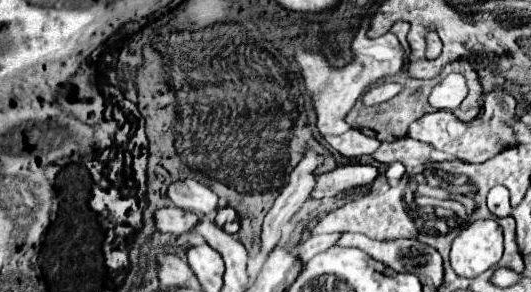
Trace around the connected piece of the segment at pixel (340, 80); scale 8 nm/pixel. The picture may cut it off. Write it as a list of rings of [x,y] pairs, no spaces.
[[[365,18],[361,22],[355,38],[351,42],[355,60],[345,64],[343,68],[329,66],[323,52],[319,52],[319,50],[307,50],[307,48],[295,50],[295,60],[301,68],[303,78],[307,80],[307,90],[311,92],[311,98],[313,98],[313,108],[317,112],[317,128],[321,134],[340,135],[349,130],[350,126],[345,122],[345,116],[355,106],[355,102],[361,98],[361,94],[373,82],[393,76],[393,74],[401,72],[405,66],[405,50],[393,32],[387,32],[385,36],[371,40],[367,36],[367,30],[369,30],[369,18]]]

